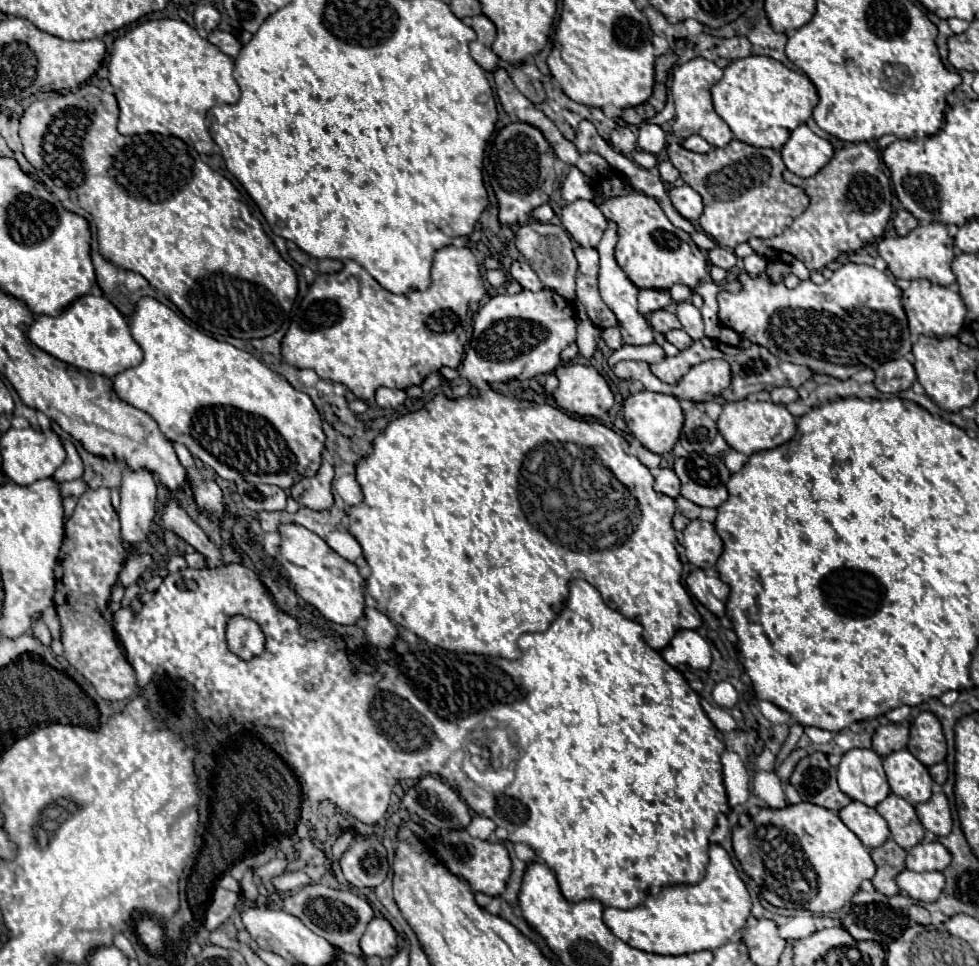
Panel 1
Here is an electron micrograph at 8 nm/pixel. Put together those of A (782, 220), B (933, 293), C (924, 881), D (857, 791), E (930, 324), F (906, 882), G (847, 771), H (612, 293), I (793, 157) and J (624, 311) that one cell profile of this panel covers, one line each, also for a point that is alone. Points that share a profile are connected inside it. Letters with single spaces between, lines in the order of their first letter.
A
B E
C F
D G
H J
I

